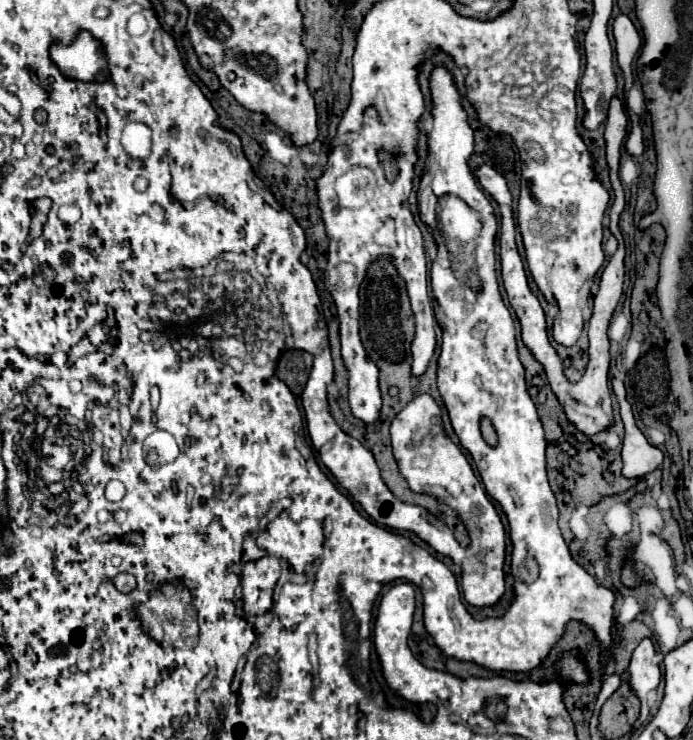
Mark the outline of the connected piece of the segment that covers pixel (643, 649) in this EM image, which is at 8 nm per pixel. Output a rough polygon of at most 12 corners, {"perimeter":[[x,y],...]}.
{"perimeter":[[645,638],[631,657],[631,684],[647,720],[647,692],[661,682],[653,643]]}

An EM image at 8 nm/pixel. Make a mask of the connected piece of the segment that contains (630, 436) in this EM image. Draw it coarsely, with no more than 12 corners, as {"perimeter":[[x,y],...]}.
{"perimeter":[[613,378],[625,424],[623,476],[643,478],[663,454],[637,428],[625,386]]}

